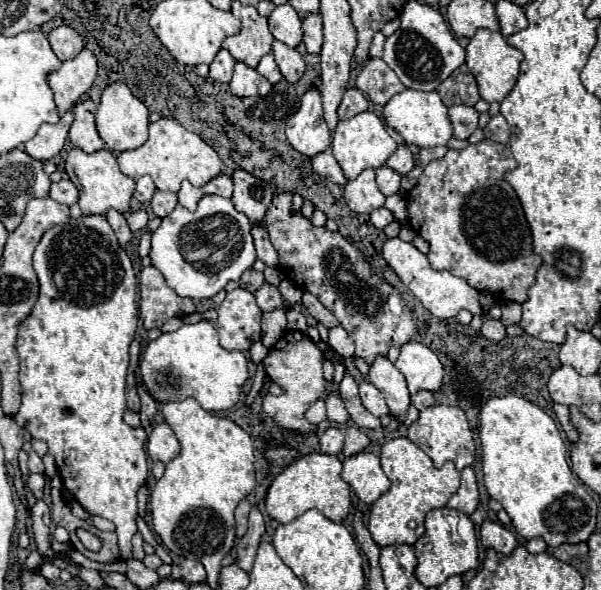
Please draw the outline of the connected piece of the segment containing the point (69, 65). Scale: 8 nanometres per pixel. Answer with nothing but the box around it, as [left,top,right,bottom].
[49,50,97,116]

